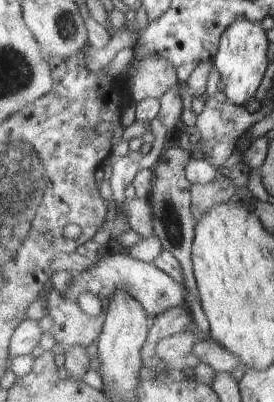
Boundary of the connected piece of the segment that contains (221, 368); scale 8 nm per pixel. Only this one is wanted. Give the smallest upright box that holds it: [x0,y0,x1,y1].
[194,340,242,373]

